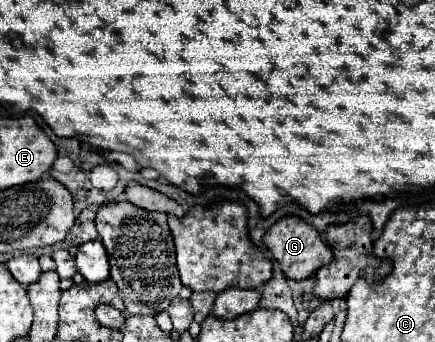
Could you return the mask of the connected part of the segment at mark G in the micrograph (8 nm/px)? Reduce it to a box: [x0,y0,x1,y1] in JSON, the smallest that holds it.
[263,216,333,280]

